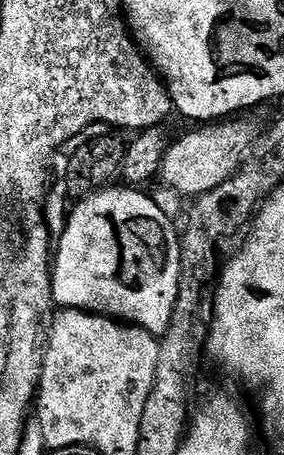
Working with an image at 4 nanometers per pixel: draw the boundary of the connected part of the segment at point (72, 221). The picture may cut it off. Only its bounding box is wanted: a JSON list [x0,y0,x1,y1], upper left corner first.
[52,194,180,337]

